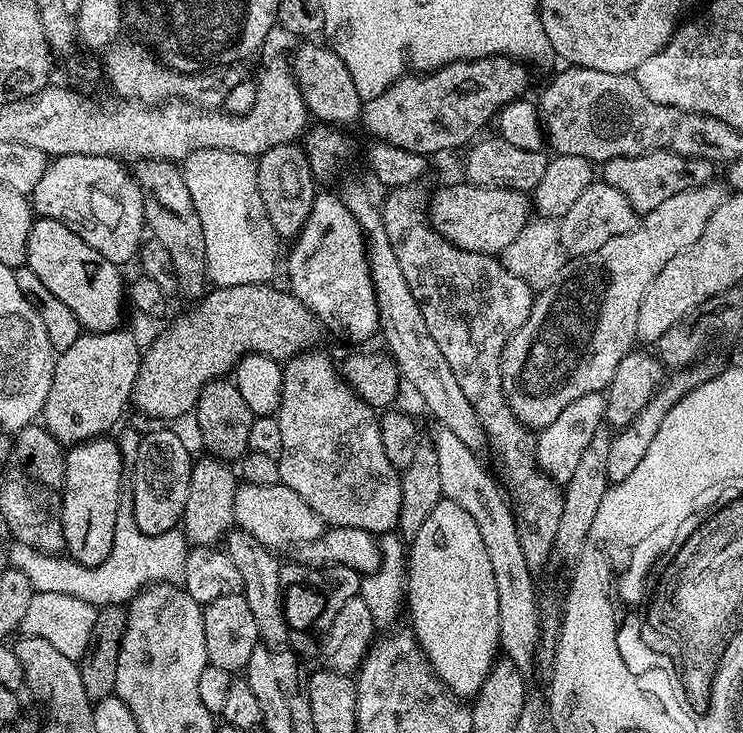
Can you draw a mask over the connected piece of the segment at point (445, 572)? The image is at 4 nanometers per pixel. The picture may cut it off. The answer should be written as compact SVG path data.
M440 500L438 506L434 506L434 510L430 510L426 522L422 522L422 526L416 531L415 536L411 537L410 547L406 552L406 616L407 612L409 618L412 619L410 631L416 641L420 643L420 649L423 650L424 656L428 659L428 664L437 678L448 687L449 692L453 692L456 696L475 697L482 682L486 682L486 674L490 674L492 665L496 663L498 653L501 651L500 635L498 634L498 585L494 583L494 570L490 566L486 546L482 546L482 534L478 534L478 525L475 524L474 518L470 518L470 514L466 514L466 510L462 510L462 506L458 506L454 502Z

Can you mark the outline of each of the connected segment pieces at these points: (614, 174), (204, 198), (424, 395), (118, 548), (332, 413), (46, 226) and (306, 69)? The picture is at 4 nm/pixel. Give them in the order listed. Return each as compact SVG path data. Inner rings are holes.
M651 152L641 156L623 156L603 161L603 183L614 186L614 190L622 190L636 213L653 212L666 198L674 198L682 190L700 188L703 184L713 183L714 166L709 160L702 158L686 158L673 152Z
M211 148L187 156L182 171L202 222L208 280L218 288L269 283L276 272L277 241L267 227L252 225L252 207L258 204L255 163L242 154Z
M348 184L338 192L340 200L354 214L358 226L364 231L368 249L368 269L372 272L372 285L380 311L380 332L388 345L387 351L400 367L400 375L414 391L420 395L422 403L437 421L439 427L451 430L466 446L480 450L485 447L486 437L482 422L478 422L478 414L474 414L474 406L462 394L462 386L454 378L454 370L450 370L442 350L438 350L438 342L430 335L426 326L426 318L422 318L422 310L406 282L402 278L402 266L398 266L398 258L394 254L394 246L390 246L390 238L386 238L386 226L382 208L372 201L372 196L360 184Z
M131 495L120 497L120 505L116 511L114 522L114 546L110 546L110 554L106 562L97 568L82 566L77 560L65 558L63 555L47 556L36 552L29 544L9 543L8 567L20 570L30 578L33 593L66 594L70 598L80 598L83 602L101 608L107 604L124 604L145 587L149 582L183 585L186 574L186 558L190 545L180 530L166 534L142 534L132 517Z
M309 350L302 352L299 356L292 357L291 360L283 365L282 402L280 403L280 411L278 413L282 432L282 446L278 457L280 466L279 483L290 486L290 490L294 490L294 494L298 494L298 498L302 498L302 502L306 502L306 506L310 506L310 510L314 510L314 514L318 514L318 518L322 518L325 525L333 528L357 528L358 530L366 530L373 534L396 532L399 529L400 515L402 514L402 482L400 481L400 472L390 462L390 458L386 458L386 450L382 446L382 434L380 433L380 421L378 419L377 409L371 408L349 386L344 380L337 361L335 364L326 353L316 351Z
M41 216L33 219L26 242L26 266L38 274L48 287L78 318L84 332L113 332L121 327L120 311L126 308L126 284L120 281L121 269L112 264L94 246L86 246L74 230Z
M304 42L293 56L290 56L292 73L298 82L298 90L308 107L309 117L316 116L321 125L345 126L361 119L362 98L358 95L358 86L354 86L354 78L350 78L350 70L346 70L346 64L331 47L323 43Z

